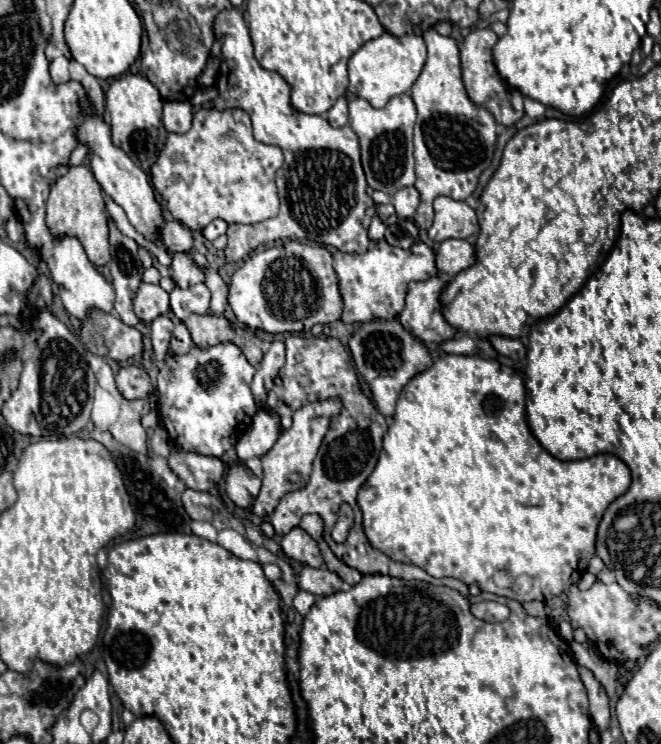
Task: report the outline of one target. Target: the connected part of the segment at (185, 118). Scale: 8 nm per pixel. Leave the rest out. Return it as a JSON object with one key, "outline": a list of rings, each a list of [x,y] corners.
{"outline":[[[164,102],[162,124],[168,132],[188,132],[192,126],[192,104],[190,102]]]}

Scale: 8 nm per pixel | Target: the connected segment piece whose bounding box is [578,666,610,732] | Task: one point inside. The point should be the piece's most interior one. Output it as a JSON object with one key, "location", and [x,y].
{"location":[599,702]}

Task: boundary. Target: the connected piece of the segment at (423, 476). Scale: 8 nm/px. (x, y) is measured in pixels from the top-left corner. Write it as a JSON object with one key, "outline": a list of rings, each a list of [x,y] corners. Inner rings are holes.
{"outline":[[[444,354],[430,368],[418,372],[400,392],[394,422],[388,428],[388,432],[384,434],[384,446],[382,446],[378,464],[358,492],[358,506],[362,510],[362,526],[364,526],[364,534],[366,534],[368,542],[372,544],[372,548],[384,552],[388,558],[392,558],[396,562],[416,564],[418,568],[424,568],[434,578],[444,578],[444,576],[458,578],[466,586],[478,584],[482,592],[492,592],[498,596],[514,598],[518,602],[528,602],[528,600],[550,602],[554,596],[560,596],[572,584],[576,584],[580,580],[580,576],[586,572],[590,558],[594,556],[596,528],[598,528],[598,522],[600,522],[604,510],[608,508],[610,502],[614,502],[618,496],[622,496],[630,486],[630,470],[620,458],[616,458],[612,454],[598,454],[598,456],[574,460],[574,462],[556,460],[540,446],[540,442],[530,432],[530,428],[526,424],[524,400],[526,400],[526,388],[524,388],[522,376],[518,372],[514,372],[512,368],[502,366],[498,360],[486,360],[480,356]],[[502,568],[510,570],[512,588],[498,588],[494,584],[494,574]],[[520,578],[530,578],[532,588],[528,588],[528,590],[516,588],[516,580],[520,580]]]}

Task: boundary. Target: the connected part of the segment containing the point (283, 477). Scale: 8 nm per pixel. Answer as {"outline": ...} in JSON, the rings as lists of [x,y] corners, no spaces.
{"outline":[[[316,400],[312,404],[304,404],[304,408],[294,412],[294,424],[286,432],[280,434],[278,442],[274,448],[262,456],[262,468],[264,468],[264,478],[262,478],[262,490],[254,502],[254,514],[256,516],[270,516],[276,510],[276,504],[280,502],[282,496],[286,496],[292,490],[302,488],[308,482],[310,470],[312,470],[312,460],[316,458],[316,452],[320,448],[322,438],[328,432],[328,424],[332,418],[340,416],[340,400]]]}

